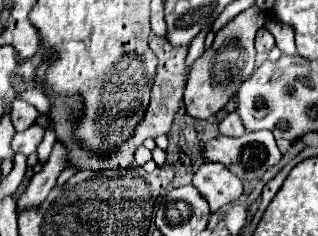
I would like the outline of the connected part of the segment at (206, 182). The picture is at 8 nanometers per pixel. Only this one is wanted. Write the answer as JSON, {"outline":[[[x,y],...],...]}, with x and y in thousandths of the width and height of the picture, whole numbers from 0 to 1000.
{"outline":[[[682,686],[632,695],[607,746],[607,788],[638,839],[651,839],[664,907],[689,898],[701,873],[739,856],[764,822],[758,763]]]}

